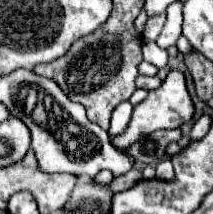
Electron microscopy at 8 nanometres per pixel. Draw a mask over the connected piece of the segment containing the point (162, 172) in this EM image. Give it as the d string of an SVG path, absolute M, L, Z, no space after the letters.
M168 158L162 160L162 162L156 166L156 178L158 178L158 180L164 180L164 182L174 180L174 166L172 166L172 162L170 162Z

